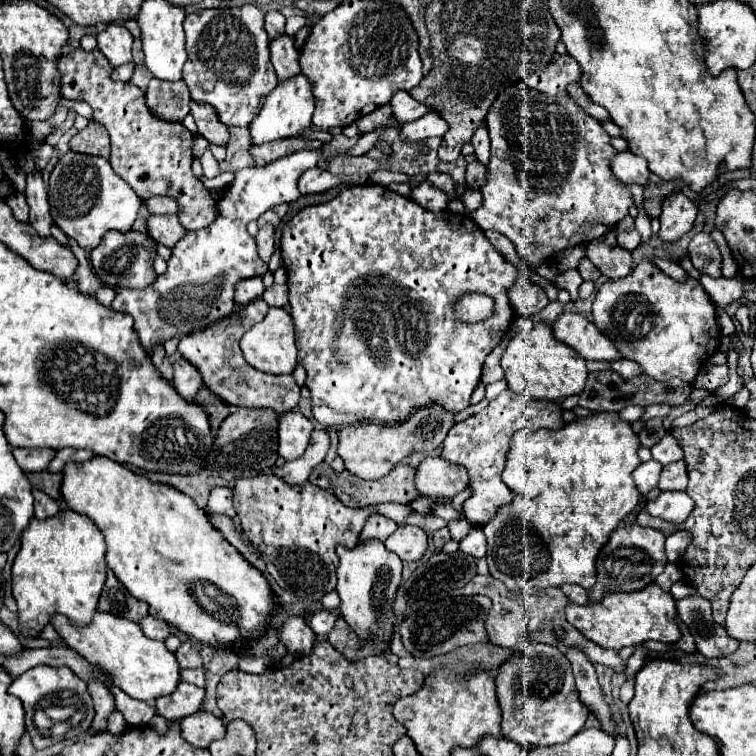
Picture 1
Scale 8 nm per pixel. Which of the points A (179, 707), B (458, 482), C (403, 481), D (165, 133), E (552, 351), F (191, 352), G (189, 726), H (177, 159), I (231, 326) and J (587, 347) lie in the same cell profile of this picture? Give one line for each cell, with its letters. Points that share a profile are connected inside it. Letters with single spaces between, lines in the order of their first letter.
A
B
C
D H
E
F I
G
J

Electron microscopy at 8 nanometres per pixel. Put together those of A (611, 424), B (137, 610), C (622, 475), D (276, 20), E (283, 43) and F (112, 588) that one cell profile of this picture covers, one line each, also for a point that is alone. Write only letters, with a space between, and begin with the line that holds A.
A C
B F
D
E

